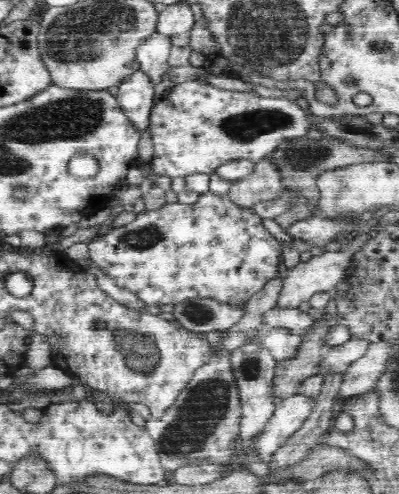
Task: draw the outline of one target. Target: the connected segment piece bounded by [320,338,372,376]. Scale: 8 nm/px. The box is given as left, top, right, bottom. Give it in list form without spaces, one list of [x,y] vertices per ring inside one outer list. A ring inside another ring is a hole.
[[[352,338],[345,344],[337,346],[326,345],[323,349],[323,364],[320,369],[320,376],[327,376],[328,373],[345,373],[352,362],[363,358],[372,344],[360,338]]]

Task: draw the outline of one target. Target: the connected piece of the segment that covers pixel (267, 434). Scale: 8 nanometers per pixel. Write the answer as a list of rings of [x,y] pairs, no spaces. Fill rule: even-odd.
[[[298,395],[278,400],[274,414],[264,424],[264,430],[254,438],[256,442],[252,449],[265,464],[270,464],[274,452],[300,430],[303,422],[312,414],[315,402],[315,398]]]

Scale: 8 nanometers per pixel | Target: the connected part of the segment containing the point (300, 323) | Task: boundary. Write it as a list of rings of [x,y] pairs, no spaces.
[[[298,307],[291,309],[271,308],[263,314],[264,324],[274,328],[284,328],[290,330],[292,334],[303,337],[308,334],[308,330],[318,321],[312,320],[307,312],[300,311]]]

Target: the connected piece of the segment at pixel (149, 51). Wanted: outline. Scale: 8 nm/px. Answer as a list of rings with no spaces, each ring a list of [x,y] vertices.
[[[156,32],[146,41],[142,41],[135,52],[140,71],[148,74],[155,85],[169,70],[168,59],[173,47],[170,39],[171,36]]]

